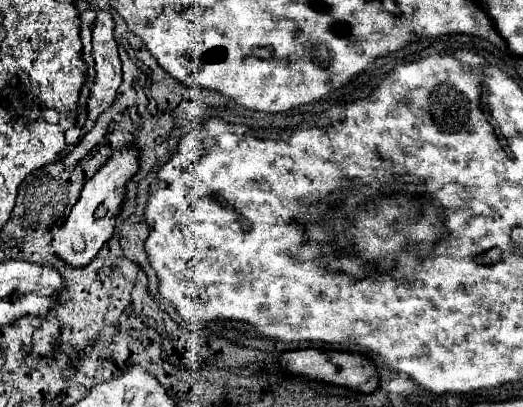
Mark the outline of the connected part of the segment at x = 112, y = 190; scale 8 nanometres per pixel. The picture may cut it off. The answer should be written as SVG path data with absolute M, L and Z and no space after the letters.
M122 148L94 174L94 178L90 178L84 184L78 202L74 204L70 216L66 218L66 222L54 234L54 240L52 240L52 250L60 260L64 260L68 266L86 266L98 254L98 250L104 246L104 242L110 240L116 218L120 214L122 200L124 200L124 196L122 196L124 184L126 184L126 180L132 178L136 168L138 168L136 150Z

